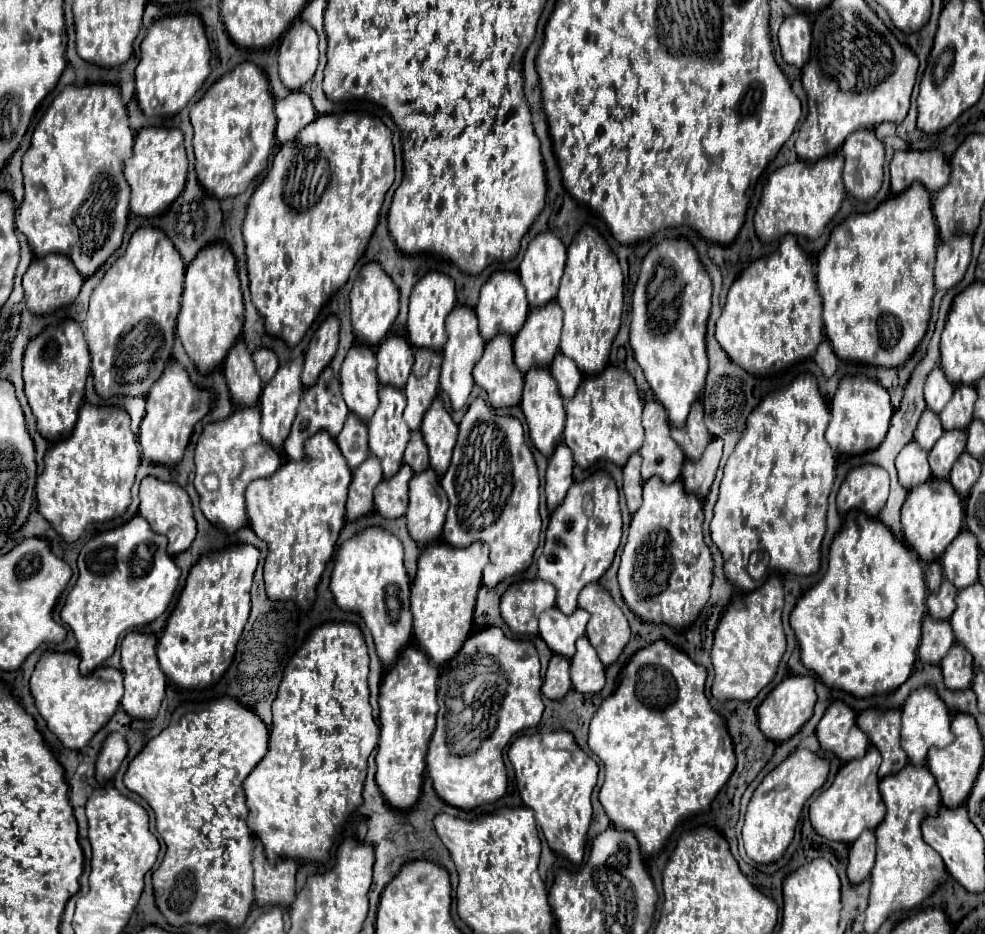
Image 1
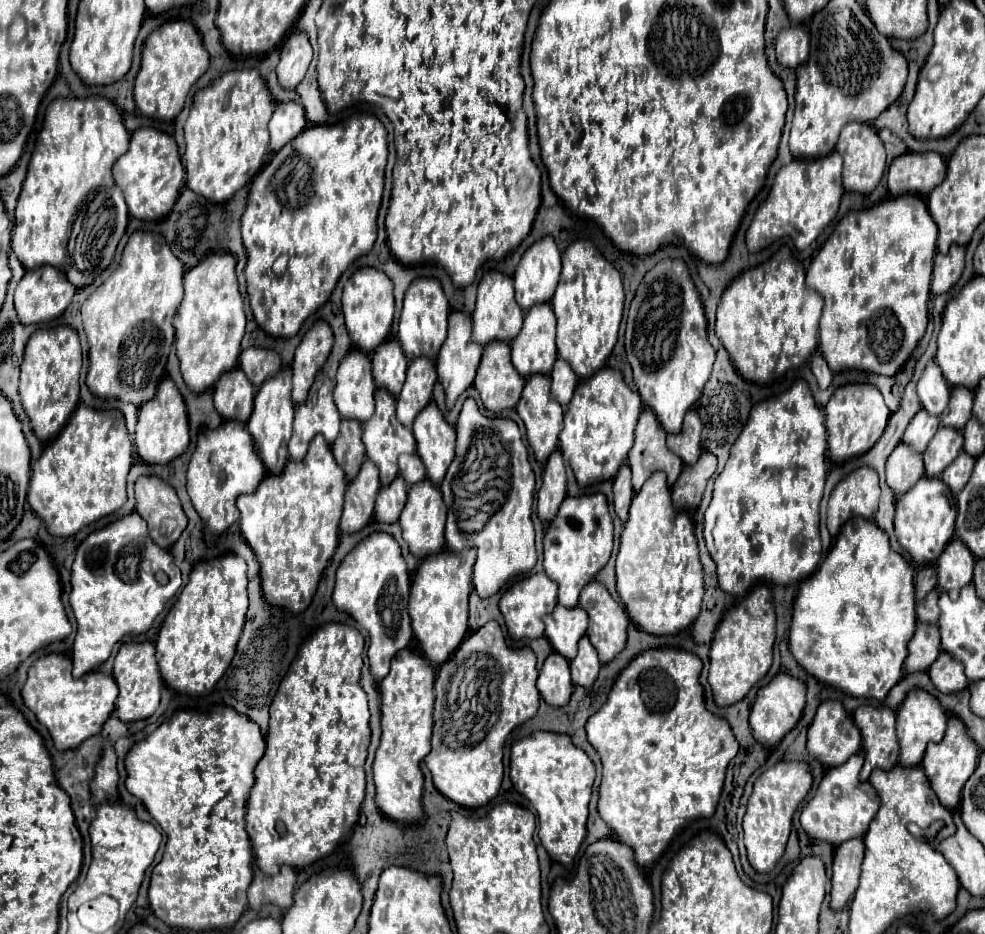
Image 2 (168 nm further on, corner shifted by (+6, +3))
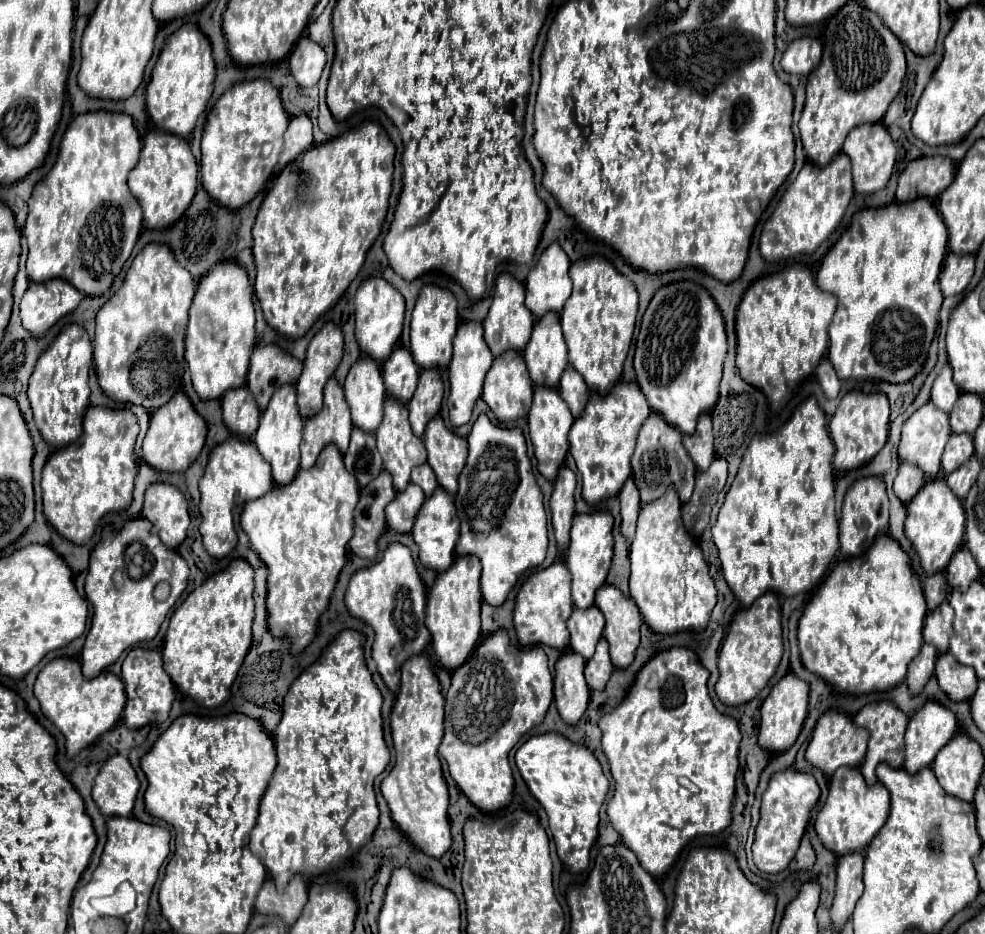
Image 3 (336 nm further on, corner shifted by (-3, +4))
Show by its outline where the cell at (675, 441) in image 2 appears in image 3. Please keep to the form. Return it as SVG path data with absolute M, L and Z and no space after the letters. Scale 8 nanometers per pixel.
M704 413L704 415L700 415L700 419L698 419L696 433L682 437L682 445L684 445L684 449L688 451L690 459L696 463L698 471L706 471L706 469L710 467L710 463L716 459L712 441L714 441L712 421L710 421L710 415Z

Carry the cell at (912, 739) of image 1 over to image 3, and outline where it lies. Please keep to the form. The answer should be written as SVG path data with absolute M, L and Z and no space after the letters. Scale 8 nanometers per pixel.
M926 703L916 711L906 729L906 761L908 773L930 767L936 753L954 737L956 715L940 703Z

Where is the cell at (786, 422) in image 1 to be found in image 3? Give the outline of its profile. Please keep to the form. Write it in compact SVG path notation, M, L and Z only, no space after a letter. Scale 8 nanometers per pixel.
M814 397L806 399L792 413L790 421L778 429L778 437L776 433L766 433L752 438L748 451L744 453L744 463L740 465L712 527L712 539L720 553L724 579L744 607L750 607L756 597L766 591L774 591L784 597L812 591L828 575L830 563L840 547L834 509L832 439L826 427L826 415Z

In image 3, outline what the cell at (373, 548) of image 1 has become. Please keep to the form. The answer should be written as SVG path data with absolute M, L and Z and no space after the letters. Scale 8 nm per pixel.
M392 543L376 565L356 571L346 591L346 607L352 617L366 621L374 629L372 659L386 687L396 693L400 689L400 665L408 657L420 655L430 641L430 631L424 625L426 587L416 571L410 549L402 543Z

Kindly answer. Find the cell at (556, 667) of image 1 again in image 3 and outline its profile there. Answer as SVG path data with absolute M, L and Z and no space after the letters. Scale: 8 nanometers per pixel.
M566 651L556 663L554 699L560 717L568 725L578 725L590 701L590 689L584 679L584 665L584 657L576 655L574 651Z

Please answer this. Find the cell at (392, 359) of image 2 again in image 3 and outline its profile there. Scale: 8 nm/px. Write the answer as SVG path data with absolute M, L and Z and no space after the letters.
M396 347L396 351L392 351L392 355L388 357L388 363L382 365L382 375L388 397L408 403L408 399L412 399L416 391L420 369L408 349Z

